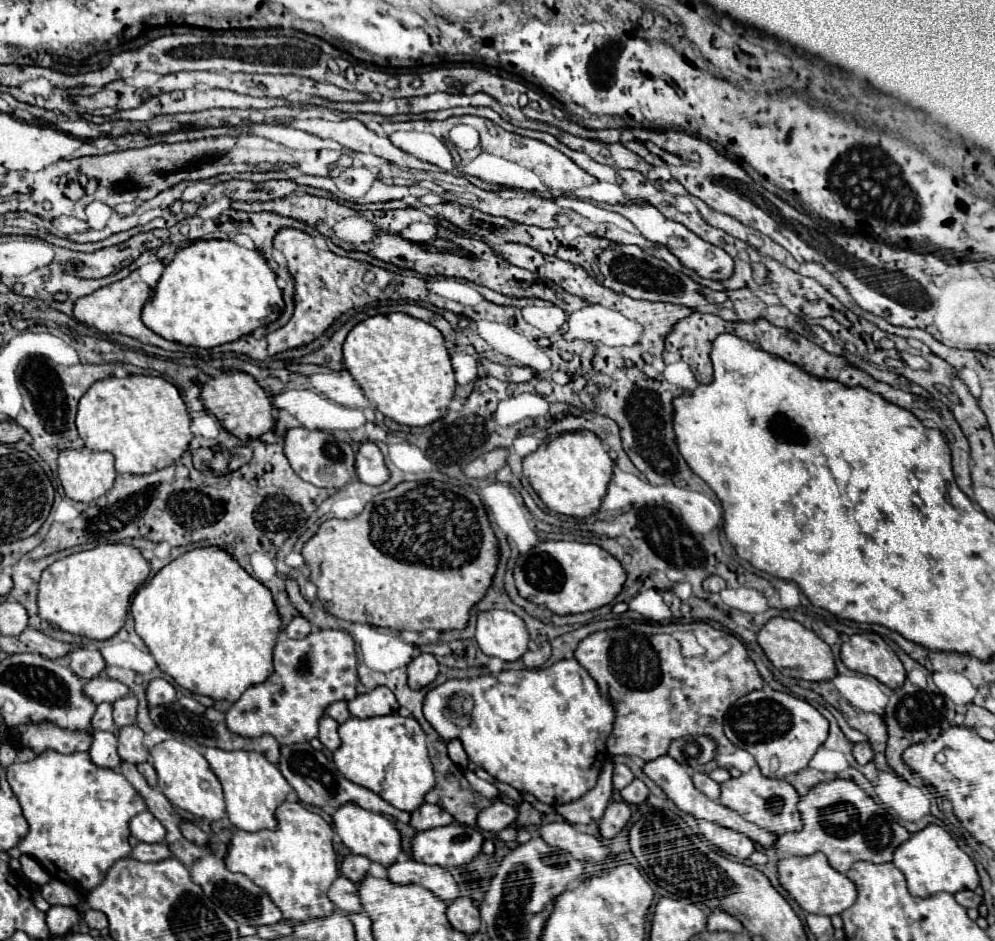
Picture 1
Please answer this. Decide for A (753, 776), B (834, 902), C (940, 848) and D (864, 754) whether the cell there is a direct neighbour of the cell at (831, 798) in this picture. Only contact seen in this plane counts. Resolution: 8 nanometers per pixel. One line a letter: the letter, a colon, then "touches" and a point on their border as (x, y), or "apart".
A: touches (800, 817)
B: touches (814, 853)
C: touches (898, 846)
D: apart

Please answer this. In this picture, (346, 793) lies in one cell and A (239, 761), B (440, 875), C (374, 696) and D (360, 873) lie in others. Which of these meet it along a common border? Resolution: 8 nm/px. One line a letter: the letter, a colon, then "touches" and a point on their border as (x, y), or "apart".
A: touches (285, 778)
B: apart
C: apart
D: apart

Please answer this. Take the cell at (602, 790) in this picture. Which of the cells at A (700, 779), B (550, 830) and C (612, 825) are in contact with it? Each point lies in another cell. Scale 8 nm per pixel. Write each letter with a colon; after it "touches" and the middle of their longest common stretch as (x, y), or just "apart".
A: apart
B: touches (571, 823)
C: touches (605, 809)

